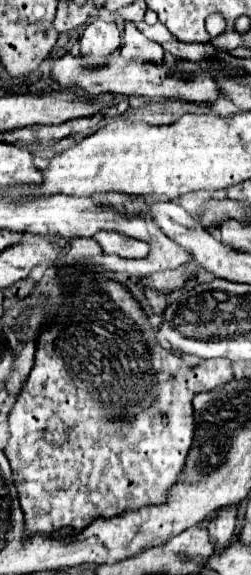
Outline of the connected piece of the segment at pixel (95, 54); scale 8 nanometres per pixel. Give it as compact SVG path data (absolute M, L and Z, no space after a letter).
M96 16L80 36L80 52L88 56L88 60L100 64L100 60L106 60L112 50L122 46L120 32L114 22L102 20Z

